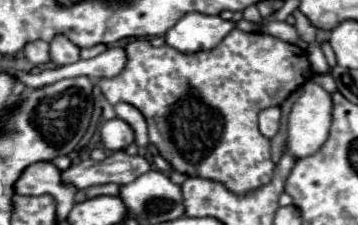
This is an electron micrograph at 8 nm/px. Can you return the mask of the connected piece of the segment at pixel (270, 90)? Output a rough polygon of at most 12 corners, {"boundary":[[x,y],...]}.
{"boundary":[[232,30],[184,54],[136,38],[134,104],[174,170],[248,194],[272,180],[258,112],[310,80],[306,50]]}

